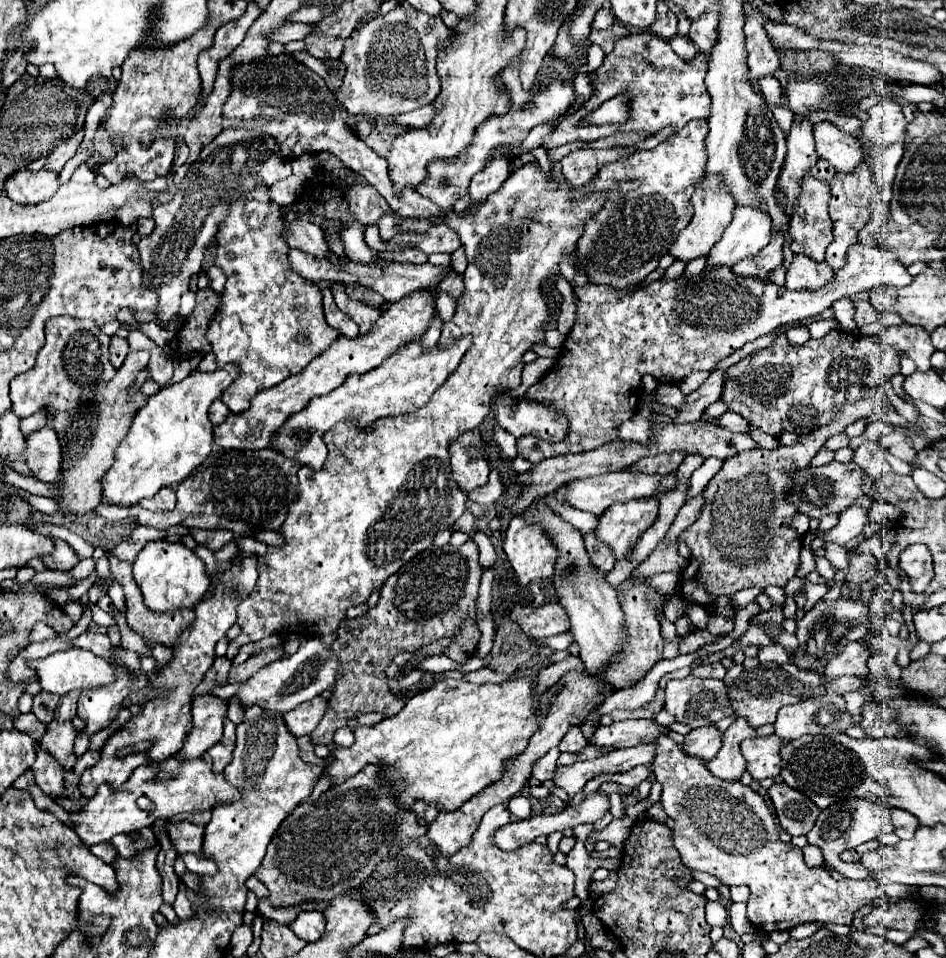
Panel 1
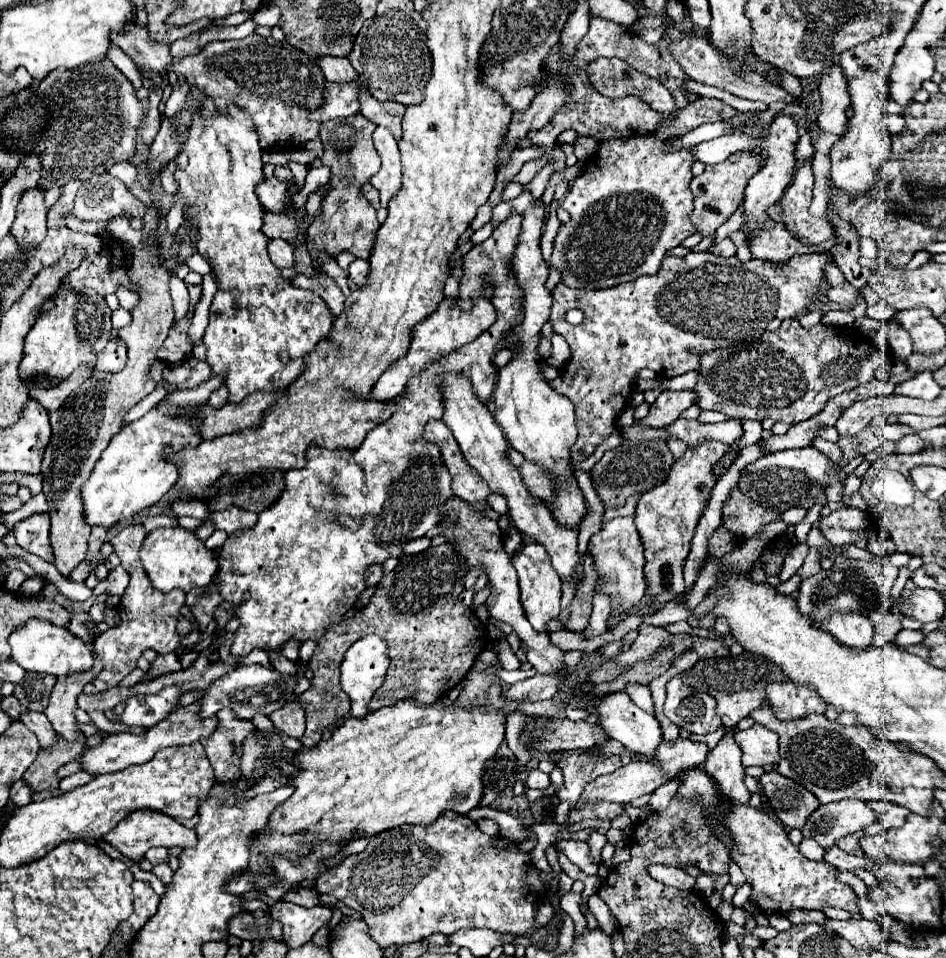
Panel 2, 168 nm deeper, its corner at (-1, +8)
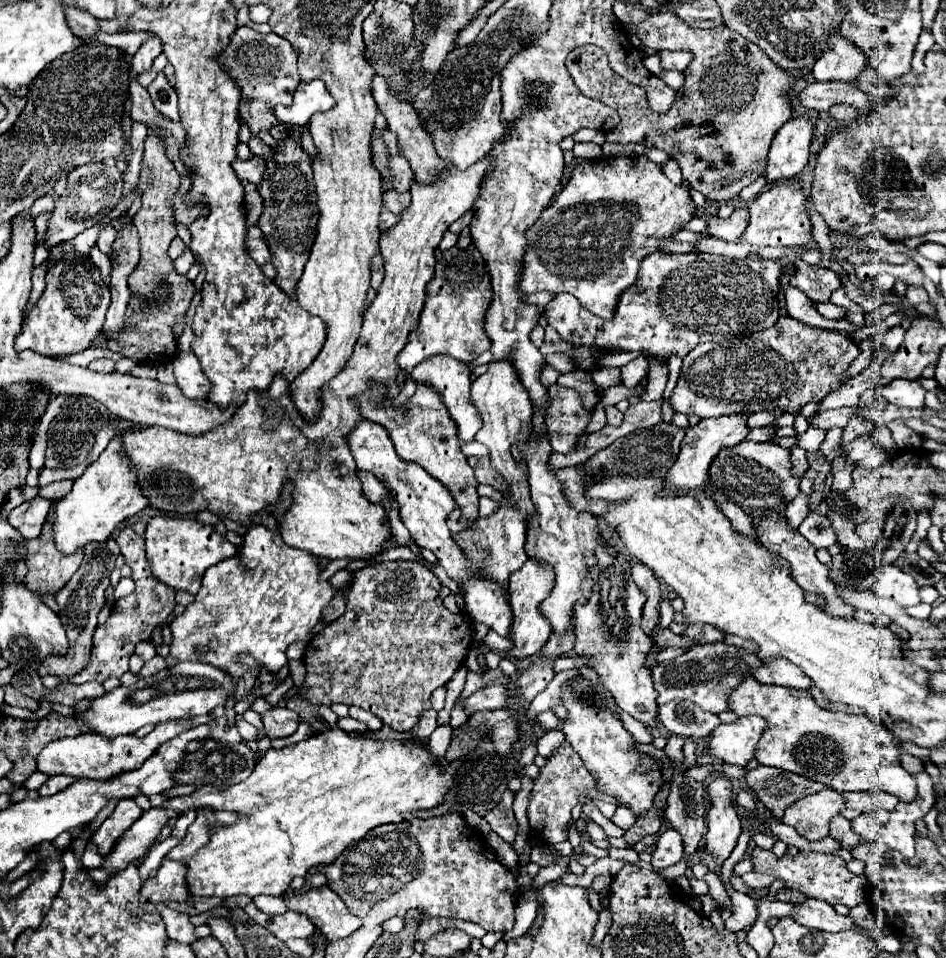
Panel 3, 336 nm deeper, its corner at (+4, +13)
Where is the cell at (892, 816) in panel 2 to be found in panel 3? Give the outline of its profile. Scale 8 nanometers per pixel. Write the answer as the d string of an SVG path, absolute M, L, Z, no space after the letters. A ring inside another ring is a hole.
M847 792L843 794L847 808L859 812L877 812L877 810L895 810L897 798L887 792Z

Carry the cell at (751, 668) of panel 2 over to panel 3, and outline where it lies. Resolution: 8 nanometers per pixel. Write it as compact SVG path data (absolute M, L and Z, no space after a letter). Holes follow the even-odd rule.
M725 642L695 646L693 650L685 652L679 658L673 658L669 662L661 662L661 664L653 666L651 674L653 674L655 690L659 692L657 702L663 704L663 702L669 702L671 698L683 698L683 700L691 700L691 702L699 704L703 710L707 710L711 714L727 712L729 710L729 694L747 676L753 676L761 664L763 662L755 654L751 654L743 648L727 646Z

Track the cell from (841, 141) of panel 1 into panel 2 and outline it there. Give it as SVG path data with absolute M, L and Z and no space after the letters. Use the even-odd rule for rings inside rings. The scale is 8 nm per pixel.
M832 65L820 81L820 113L818 113L818 127L828 133L836 133L842 137L848 129L846 109L850 107L848 99L848 83L844 83L844 73L840 65Z

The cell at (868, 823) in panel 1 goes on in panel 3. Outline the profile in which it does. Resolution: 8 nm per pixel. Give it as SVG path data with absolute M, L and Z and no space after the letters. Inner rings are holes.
M821 790L819 794L813 794L811 798L803 798L803 802L797 802L795 806L787 808L787 814L783 816L783 824L793 826L799 836L807 840L821 840L829 836L829 824L833 816L841 814L845 810L845 800L835 790Z

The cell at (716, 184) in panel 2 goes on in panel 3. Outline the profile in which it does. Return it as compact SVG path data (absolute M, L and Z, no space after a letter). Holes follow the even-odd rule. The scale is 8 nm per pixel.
M661 8L651 12L649 20L641 24L629 24L631 28L639 30L639 38L645 46L653 50L691 50L695 54L693 62L687 68L687 80L677 90L677 98L669 112L655 112L649 106L649 98L641 86L631 84L629 80L615 74L609 66L607 54L599 46L579 46L567 56L567 68L573 76L577 88L583 94L589 94L589 98L599 98L601 102L617 108L621 116L621 124L605 134L607 142L619 142L619 144L631 144L641 142L647 146L661 148L671 154L673 160L679 162L683 170L683 180L693 188L705 194L707 199L713 202L724 203L735 197L749 186L755 178L763 174L763 166L767 162L767 150L771 146L771 138L775 136L775 130L783 126L791 118L791 102L789 102L789 90L793 84L793 78L775 66L759 46L753 42L747 42L741 34L735 34L733 30L727 30L727 26L711 28L711 30L699 30L687 26L679 16L675 16L671 10Z

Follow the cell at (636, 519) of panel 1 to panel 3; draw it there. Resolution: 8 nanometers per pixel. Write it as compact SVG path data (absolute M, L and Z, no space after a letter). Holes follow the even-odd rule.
M613 532L613 540L603 542L601 552L621 562L621 566L591 566L589 578L595 580L591 596L585 604L575 604L575 652L589 660L591 668L599 674L601 684L611 692L615 704L623 712L631 714L635 720L647 726L655 726L657 692L653 688L651 670L645 666L645 656L651 648L651 638L641 630L641 608L645 604L645 592L633 582L631 560L625 556L625 552L617 550L617 538L619 534Z

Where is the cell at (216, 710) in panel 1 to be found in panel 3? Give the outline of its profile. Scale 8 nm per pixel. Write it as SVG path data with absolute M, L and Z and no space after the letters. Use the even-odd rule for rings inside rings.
M171 720L171 722L159 722L155 726L155 730L143 738L137 738L135 734L107 738L107 736L95 734L95 732L79 734L75 738L61 738L61 740L49 742L43 748L43 754L39 754L39 760L37 760L37 770L45 772L49 776L67 774L73 778L105 780L105 778L111 778L115 774L139 768L163 742L167 742L167 740L179 736L181 732L187 732L187 730L191 730L189 720Z

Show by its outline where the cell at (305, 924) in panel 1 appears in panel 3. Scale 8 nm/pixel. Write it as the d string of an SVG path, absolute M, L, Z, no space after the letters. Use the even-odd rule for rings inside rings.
M253 904L245 906L245 912L261 926L265 926L271 934L275 934L281 942L287 942L291 938L309 938L315 932L315 926L305 914L287 910L285 914L279 916L267 916L261 914Z

